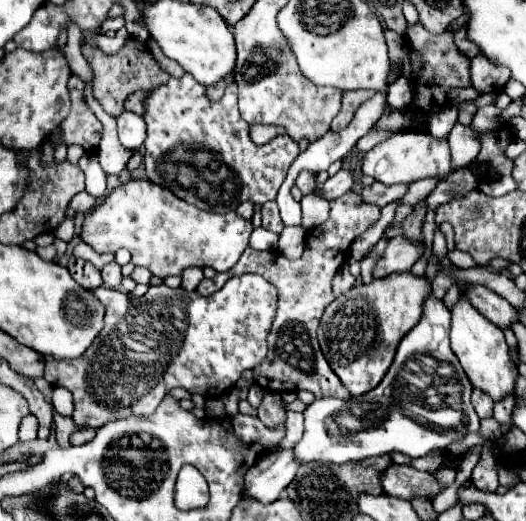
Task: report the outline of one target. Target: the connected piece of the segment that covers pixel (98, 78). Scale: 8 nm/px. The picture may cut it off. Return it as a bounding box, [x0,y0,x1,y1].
[81,37,170,117]

